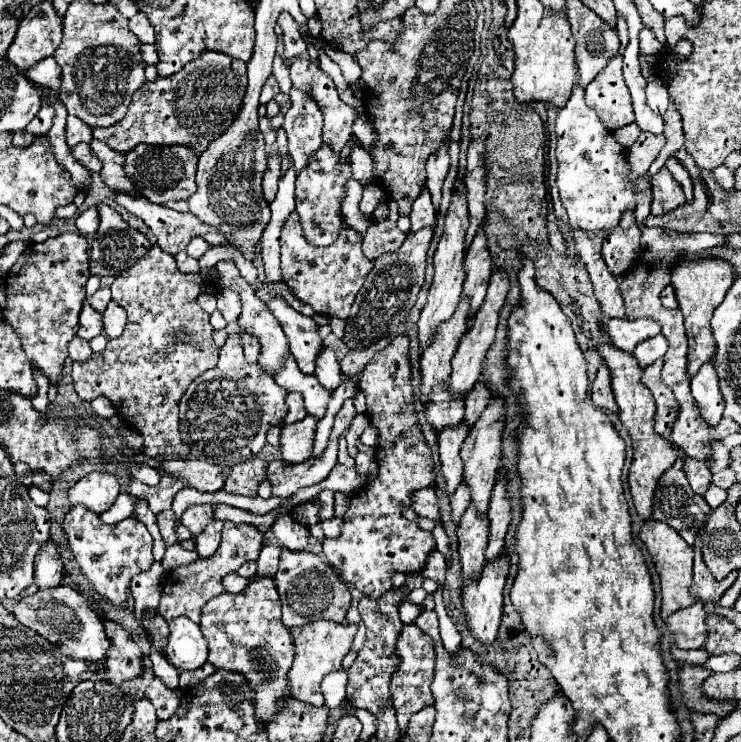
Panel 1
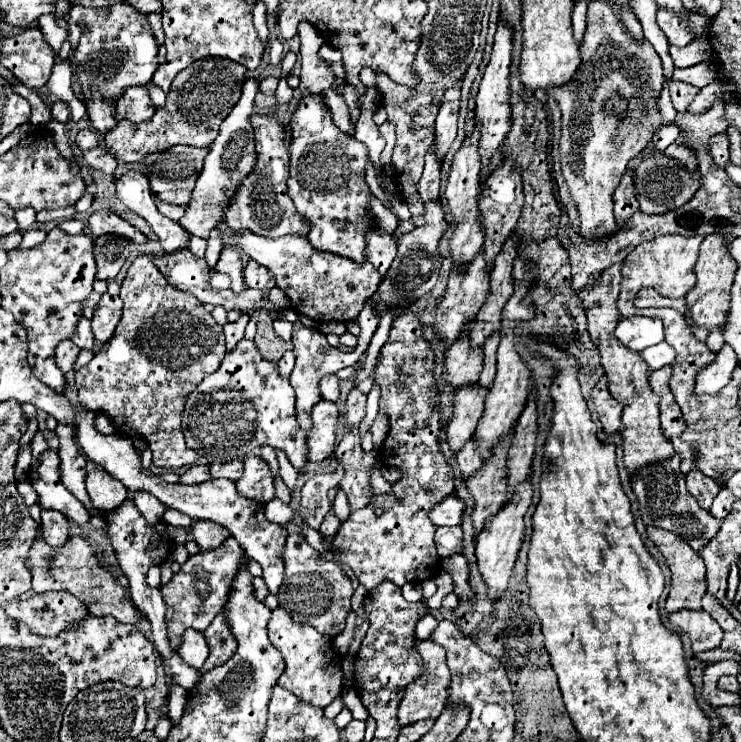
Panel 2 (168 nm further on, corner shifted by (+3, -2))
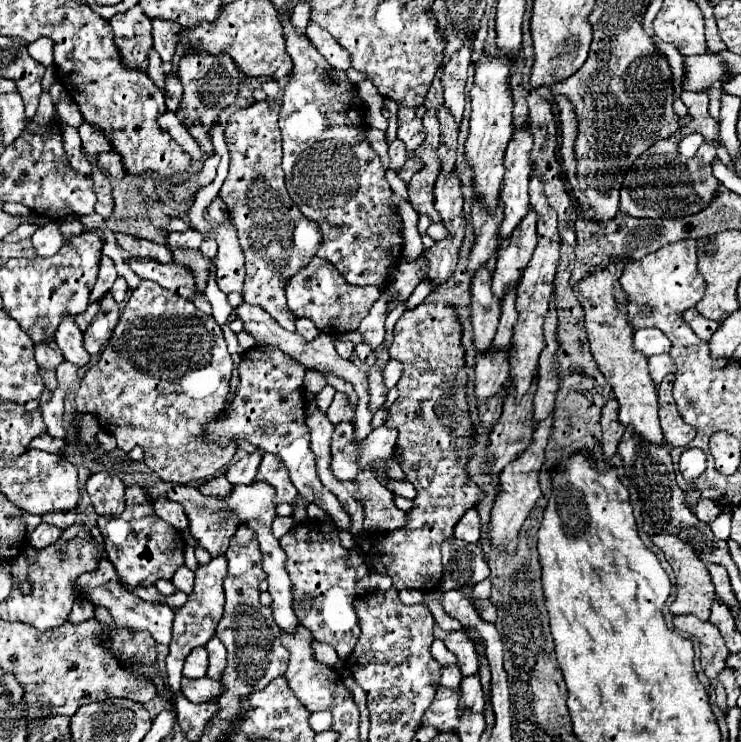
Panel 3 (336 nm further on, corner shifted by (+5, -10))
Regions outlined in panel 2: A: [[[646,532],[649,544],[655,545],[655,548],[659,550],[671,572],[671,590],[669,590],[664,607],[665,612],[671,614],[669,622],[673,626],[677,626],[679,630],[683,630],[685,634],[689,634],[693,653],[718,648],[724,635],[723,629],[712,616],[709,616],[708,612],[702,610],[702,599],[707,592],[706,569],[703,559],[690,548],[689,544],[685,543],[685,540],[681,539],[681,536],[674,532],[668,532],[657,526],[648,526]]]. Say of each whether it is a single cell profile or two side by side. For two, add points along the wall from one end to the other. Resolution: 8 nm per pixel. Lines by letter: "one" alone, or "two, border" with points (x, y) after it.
A: two, border (701, 609), (683, 608), (671, 614)

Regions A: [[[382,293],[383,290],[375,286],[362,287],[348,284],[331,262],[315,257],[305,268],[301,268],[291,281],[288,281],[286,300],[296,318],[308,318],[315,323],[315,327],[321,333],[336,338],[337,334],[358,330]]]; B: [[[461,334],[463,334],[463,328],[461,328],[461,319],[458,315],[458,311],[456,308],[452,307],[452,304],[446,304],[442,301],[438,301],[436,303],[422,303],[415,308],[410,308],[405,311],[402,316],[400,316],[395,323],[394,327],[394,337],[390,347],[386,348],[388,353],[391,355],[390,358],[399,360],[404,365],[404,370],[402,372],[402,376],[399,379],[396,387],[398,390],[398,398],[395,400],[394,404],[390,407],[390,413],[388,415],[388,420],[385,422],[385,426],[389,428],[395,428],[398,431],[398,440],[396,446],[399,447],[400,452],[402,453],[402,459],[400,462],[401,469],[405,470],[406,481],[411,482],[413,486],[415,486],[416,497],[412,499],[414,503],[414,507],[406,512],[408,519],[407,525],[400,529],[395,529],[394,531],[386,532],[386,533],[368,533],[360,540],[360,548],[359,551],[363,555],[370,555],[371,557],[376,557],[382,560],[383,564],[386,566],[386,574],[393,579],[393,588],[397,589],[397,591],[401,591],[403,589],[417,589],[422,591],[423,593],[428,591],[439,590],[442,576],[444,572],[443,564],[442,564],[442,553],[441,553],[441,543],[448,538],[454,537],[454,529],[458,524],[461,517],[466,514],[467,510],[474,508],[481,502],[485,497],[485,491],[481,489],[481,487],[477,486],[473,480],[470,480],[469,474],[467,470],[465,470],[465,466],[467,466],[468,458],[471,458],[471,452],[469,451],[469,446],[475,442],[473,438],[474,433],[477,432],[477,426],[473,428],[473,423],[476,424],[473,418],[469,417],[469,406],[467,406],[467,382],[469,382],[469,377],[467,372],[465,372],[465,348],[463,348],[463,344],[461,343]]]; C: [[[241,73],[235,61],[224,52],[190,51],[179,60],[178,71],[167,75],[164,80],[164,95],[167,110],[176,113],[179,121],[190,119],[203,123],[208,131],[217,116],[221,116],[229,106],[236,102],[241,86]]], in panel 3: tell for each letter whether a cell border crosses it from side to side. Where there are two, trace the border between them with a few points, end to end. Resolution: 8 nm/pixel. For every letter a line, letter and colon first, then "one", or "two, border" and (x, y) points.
A: one
B: one
C: two, border (176, 74), (183, 89), (177, 112)

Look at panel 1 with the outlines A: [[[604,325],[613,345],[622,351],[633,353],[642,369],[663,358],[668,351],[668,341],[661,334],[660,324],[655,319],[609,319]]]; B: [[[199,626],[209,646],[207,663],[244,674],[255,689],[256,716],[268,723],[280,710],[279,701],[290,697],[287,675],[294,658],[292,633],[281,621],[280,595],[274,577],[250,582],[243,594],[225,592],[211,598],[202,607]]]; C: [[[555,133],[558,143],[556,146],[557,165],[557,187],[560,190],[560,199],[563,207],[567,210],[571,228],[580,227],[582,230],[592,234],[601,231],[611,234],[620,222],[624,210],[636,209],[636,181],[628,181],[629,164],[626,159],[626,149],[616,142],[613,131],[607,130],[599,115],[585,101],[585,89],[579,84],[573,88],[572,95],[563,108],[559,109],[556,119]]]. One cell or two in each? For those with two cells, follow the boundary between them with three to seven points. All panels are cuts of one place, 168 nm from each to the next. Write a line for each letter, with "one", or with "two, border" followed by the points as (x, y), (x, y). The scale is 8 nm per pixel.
A: two, border (660, 334), (658, 333), (655, 336), (644, 339), (633, 352)
B: one
C: one

